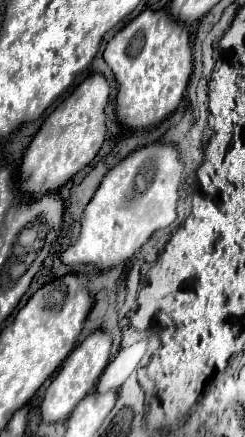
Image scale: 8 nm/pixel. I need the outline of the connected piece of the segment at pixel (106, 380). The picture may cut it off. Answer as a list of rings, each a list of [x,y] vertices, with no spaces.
[[[141,340],[129,348],[121,348],[119,354],[107,364],[105,372],[99,378],[97,392],[107,392],[107,390],[119,390],[119,386],[127,380],[127,376],[137,368],[139,360],[147,352],[147,340]]]

